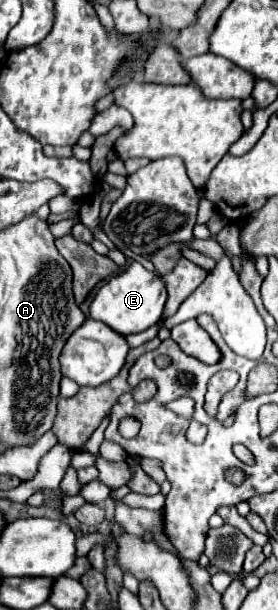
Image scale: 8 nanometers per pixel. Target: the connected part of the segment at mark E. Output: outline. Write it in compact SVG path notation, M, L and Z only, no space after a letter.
M133 261L121 275L111 277L97 291L95 299L89 305L89 315L91 315L91 319L109 325L115 333L127 337L131 333L141 333L141 331L153 327L163 315L165 301L167 301L167 291L163 287L161 275L151 273L143 265Z

